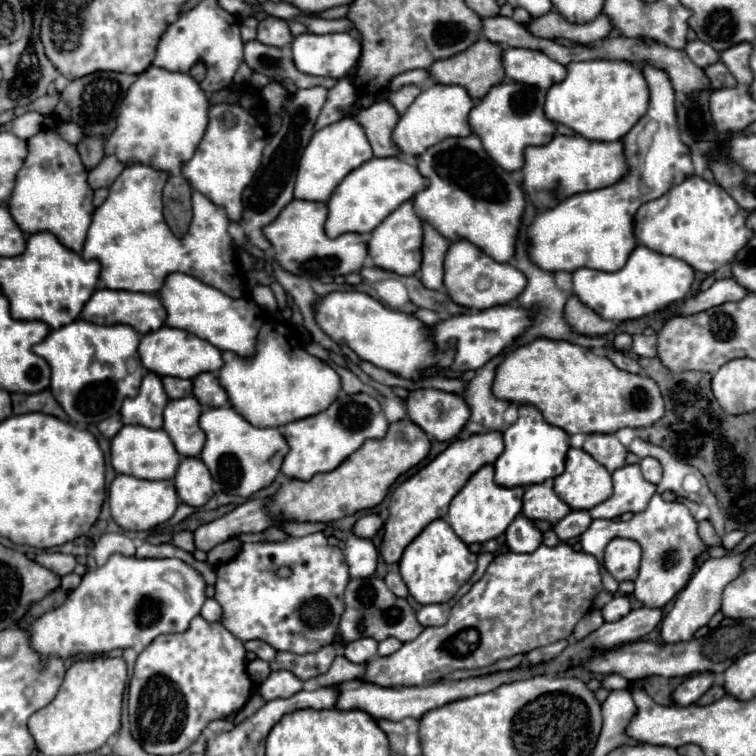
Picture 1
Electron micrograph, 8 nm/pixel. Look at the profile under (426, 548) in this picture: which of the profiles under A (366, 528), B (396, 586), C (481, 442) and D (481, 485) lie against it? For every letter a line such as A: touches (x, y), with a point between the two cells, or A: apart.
A: apart
B: touches (404, 582)
C: touches (416, 537)
D: touches (455, 533)

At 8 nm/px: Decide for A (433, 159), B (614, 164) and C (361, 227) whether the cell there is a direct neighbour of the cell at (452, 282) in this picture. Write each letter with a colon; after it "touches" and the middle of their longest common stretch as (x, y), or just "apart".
A: touches (481, 250)
B: apart
C: apart

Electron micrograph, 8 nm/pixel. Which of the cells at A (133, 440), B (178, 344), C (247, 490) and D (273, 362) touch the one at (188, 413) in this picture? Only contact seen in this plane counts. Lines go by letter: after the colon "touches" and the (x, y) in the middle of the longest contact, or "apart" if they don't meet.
A: touches (172, 442)
B: apart
C: touches (202, 431)
D: apart

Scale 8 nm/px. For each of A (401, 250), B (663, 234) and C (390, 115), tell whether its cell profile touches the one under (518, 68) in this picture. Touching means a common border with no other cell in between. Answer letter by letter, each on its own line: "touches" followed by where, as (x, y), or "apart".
A: apart
B: apart
C: apart

